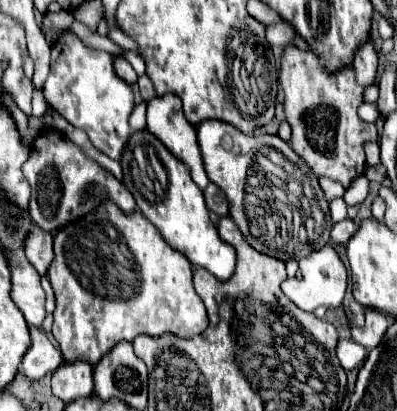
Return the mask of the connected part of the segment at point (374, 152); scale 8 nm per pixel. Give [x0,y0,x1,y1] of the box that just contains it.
[364,143,380,165]

